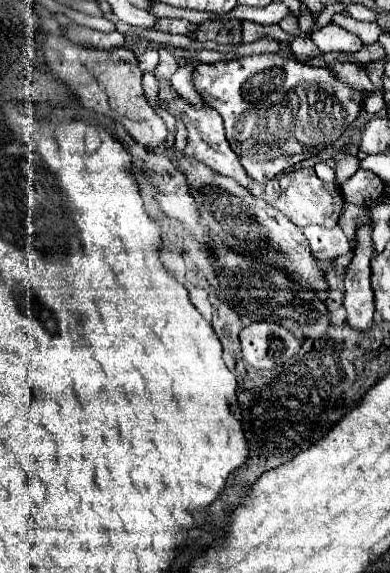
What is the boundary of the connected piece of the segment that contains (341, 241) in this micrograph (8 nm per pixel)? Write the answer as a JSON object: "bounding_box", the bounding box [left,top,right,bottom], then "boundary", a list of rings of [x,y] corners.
{"bounding_box":[303,226,349,260],"boundary":[[[305,226],[303,234],[309,242],[311,254],[319,260],[331,260],[335,256],[343,256],[349,254],[349,244],[347,238],[343,234],[343,230],[339,226],[333,228],[325,228],[325,226]]]}

